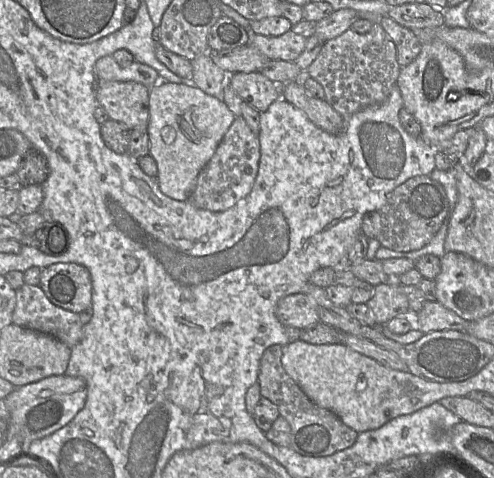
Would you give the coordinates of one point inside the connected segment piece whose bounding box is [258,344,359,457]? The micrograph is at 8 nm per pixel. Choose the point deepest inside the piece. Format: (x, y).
(315, 431)

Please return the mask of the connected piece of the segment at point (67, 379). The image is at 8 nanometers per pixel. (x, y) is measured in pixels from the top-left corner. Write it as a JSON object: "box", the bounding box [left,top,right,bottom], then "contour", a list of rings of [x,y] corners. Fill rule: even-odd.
{"box":[4,375,87,445],"contour":[[[53,375],[29,383],[4,398],[16,434],[23,445],[44,438],[68,424],[82,410],[87,399],[87,383],[81,377]]]}

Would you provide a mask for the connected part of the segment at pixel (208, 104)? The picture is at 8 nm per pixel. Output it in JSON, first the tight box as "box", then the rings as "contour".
{"box":[149,81,236,201],"contour":[[[161,81],[149,91],[149,155],[157,163],[161,192],[178,201],[187,201],[200,171],[214,155],[236,116],[227,105],[197,88]]]}

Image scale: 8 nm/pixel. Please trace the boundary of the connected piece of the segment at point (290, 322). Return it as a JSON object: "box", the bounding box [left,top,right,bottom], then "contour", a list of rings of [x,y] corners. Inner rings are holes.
{"box":[276,293,320,329],"contour":[[[296,293],[280,299],[276,317],[284,327],[305,329],[320,321],[316,302],[307,294]]]}

